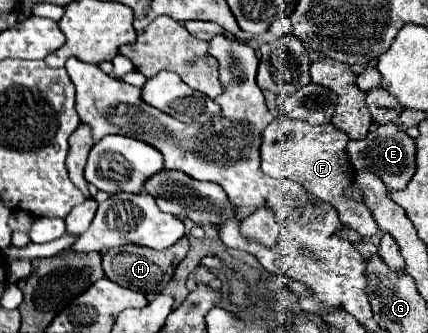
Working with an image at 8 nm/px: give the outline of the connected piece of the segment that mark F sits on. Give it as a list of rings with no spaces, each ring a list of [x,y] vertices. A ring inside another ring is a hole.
[[[277,116],[263,130],[261,170],[271,178],[287,178],[301,184],[309,194],[313,194],[321,202],[331,204],[337,210],[339,220],[347,228],[359,232],[361,236],[373,236],[379,232],[379,226],[373,220],[369,208],[345,194],[351,188],[351,182],[355,176],[355,170],[345,152],[347,142],[349,142],[349,136],[343,134],[333,124],[313,126],[307,122],[295,122],[291,118]]]

